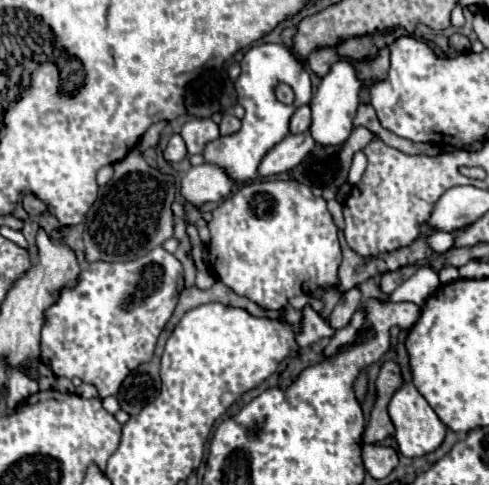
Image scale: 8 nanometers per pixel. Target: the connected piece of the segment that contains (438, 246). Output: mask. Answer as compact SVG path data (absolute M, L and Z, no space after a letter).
M434 232L434 234L426 236L426 244L428 244L436 254L444 254L444 252L448 252L450 246L452 246L452 234L454 234L454 232L448 232L448 234L444 234L444 232Z

